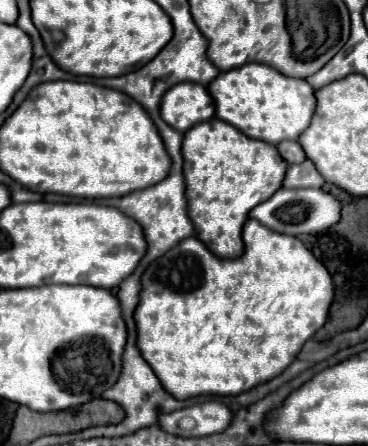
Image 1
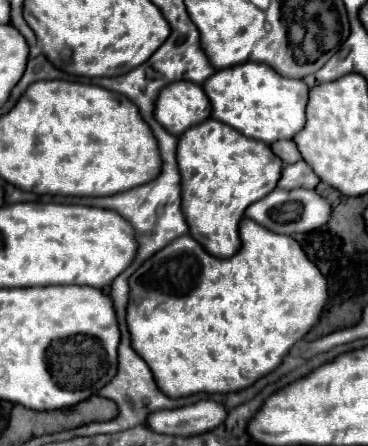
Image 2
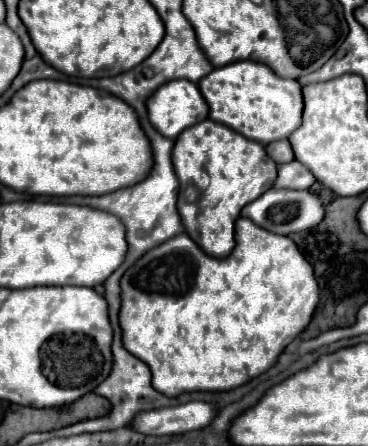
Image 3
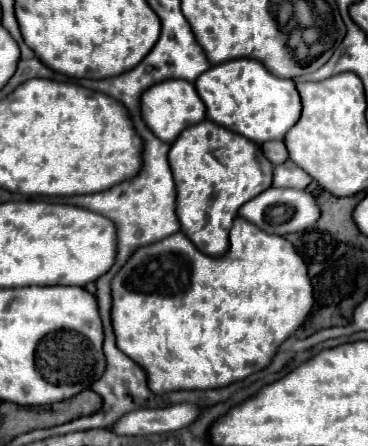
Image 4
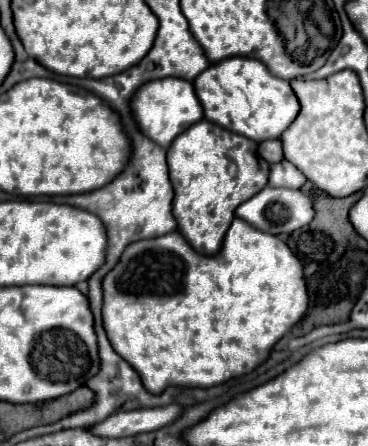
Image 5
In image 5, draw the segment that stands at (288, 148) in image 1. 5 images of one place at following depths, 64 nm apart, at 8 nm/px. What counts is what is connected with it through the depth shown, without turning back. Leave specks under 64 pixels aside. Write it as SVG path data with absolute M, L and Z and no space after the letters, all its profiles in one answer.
M266 140L266 142L260 142L260 144L258 144L258 154L260 154L266 162L276 164L276 162L284 160L282 142L280 142L280 140Z

